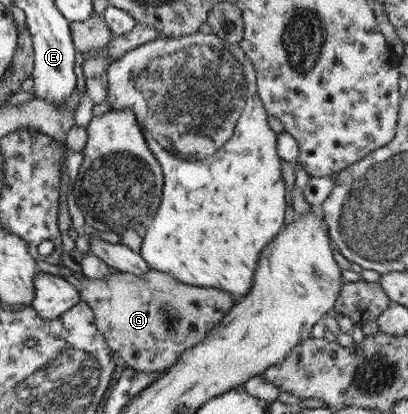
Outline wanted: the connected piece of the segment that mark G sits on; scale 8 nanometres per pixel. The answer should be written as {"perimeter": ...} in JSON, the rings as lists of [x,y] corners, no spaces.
{"perimeter":[[[151,268],[141,276],[120,272],[107,273],[99,279],[93,279],[81,274],[77,276],[75,288],[79,292],[80,300],[87,302],[87,306],[91,308],[96,329],[103,335],[113,355],[121,360],[123,366],[145,373],[161,372],[175,364],[178,354],[201,342],[212,326],[220,322],[223,315],[235,304],[235,301],[229,300],[227,292],[183,284],[171,278],[169,274]]]}

